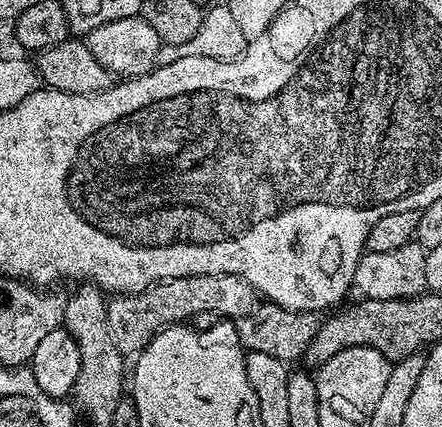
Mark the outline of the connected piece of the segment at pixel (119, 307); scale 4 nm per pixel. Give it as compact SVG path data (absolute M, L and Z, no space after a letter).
M198 274L168 278L138 294L118 294L109 301L108 323L110 340L118 352L125 356L135 356L147 348L152 337L164 327L180 324L191 319L198 312L214 312L228 320L235 320L243 314L252 313L257 305L258 295L252 285L237 274Z

